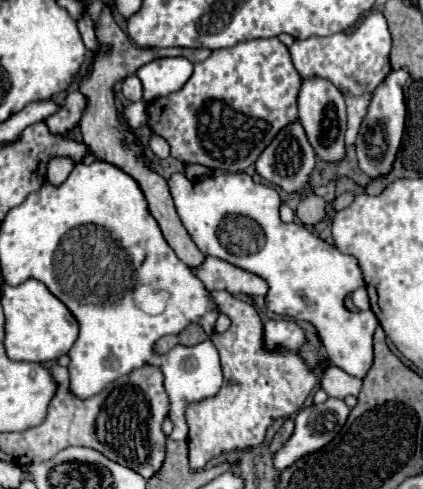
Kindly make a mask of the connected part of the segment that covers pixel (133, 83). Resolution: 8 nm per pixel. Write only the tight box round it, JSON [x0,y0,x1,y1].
[122,76,142,102]

